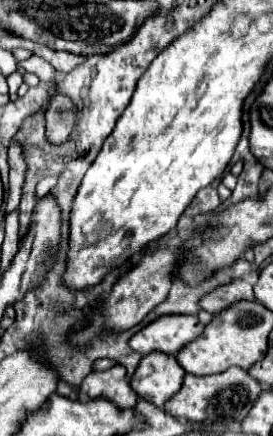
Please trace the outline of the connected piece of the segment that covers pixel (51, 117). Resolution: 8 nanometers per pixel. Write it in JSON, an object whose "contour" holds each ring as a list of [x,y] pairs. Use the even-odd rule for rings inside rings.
{"contour":[[[57,96],[49,104],[47,108],[47,140],[49,142],[63,144],[69,138],[75,122],[75,116],[71,110],[73,110],[73,104],[63,96]]]}

